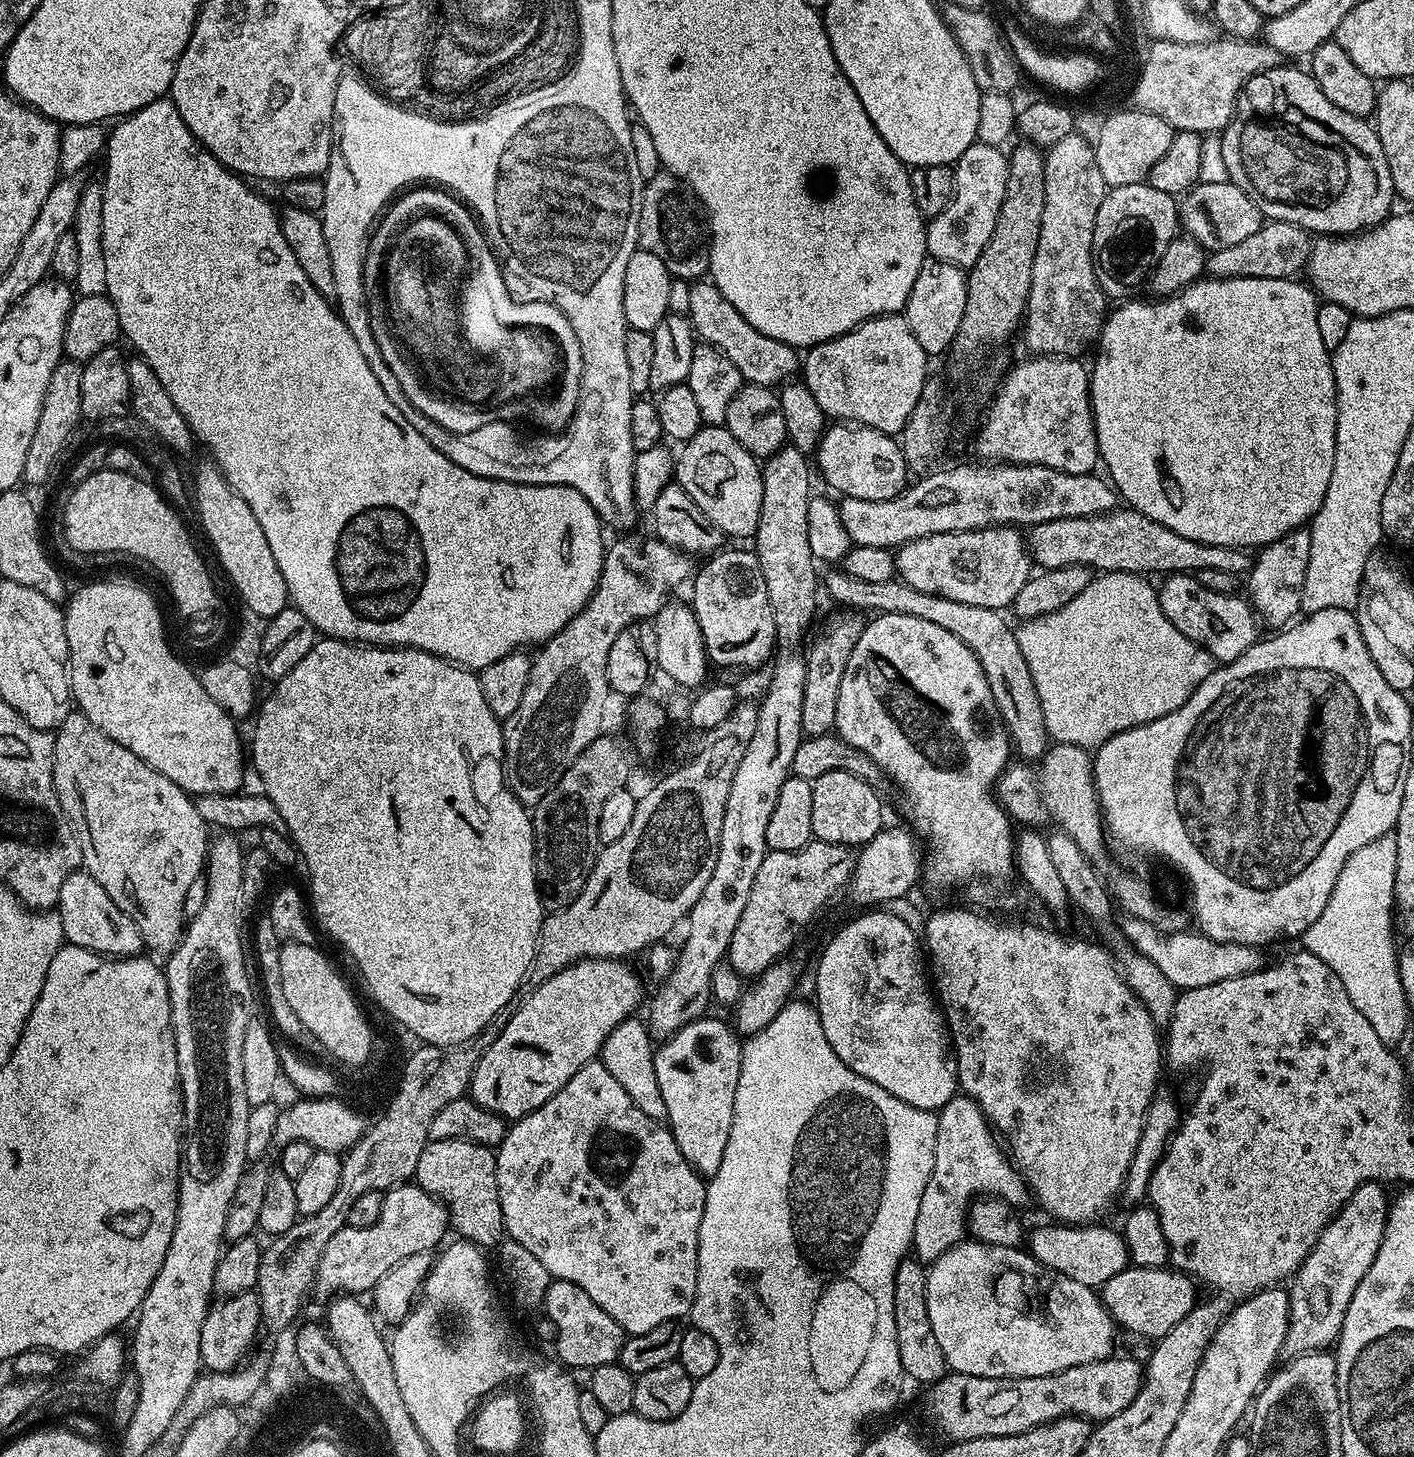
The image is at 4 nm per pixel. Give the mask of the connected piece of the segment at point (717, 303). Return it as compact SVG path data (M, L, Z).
M711 282L691 285L690 306L686 315L692 321L692 331L703 343L714 345L718 351L726 354L726 358L730 358L730 362L734 362L734 366L738 366L741 381L772 388L791 381L795 377L792 375L795 372L797 375L801 367L802 360L797 349L786 342L778 342L778 338L770 338L754 330L754 326L750 326L750 322L746 322L746 318L742 318L742 314L738 314L738 310L734 310L726 298L722 298L720 291Z

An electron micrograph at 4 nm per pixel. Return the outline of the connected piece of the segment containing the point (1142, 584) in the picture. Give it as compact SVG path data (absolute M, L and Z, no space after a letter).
M1106 572L1103 574L1093 575L1092 581L1078 594L1078 598L1070 598L1066 606L1054 610L1045 616L1036 616L1032 620L1026 620L1015 629L1018 647L1022 650L1022 658L1026 658L1026 666L1030 668L1030 678L1034 678L1034 690L1038 694L1038 702L1044 704L1044 725L1048 731L1049 737L1055 743L1069 744L1078 746L1085 750L1095 750L1103 746L1114 734L1130 730L1134 726L1142 726L1146 722L1154 722L1154 718L1162 718L1190 698L1194 690L1212 673L1214 659L1204 648L1191 641L1190 638L1182 634L1166 614L1163 613L1162 606L1159 604L1157 589L1143 575L1135 572Z

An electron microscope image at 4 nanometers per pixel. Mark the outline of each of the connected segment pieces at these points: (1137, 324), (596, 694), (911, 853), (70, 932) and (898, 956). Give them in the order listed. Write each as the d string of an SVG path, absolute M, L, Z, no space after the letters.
M1201 278L1196 283L1190 285L1186 290L1182 290L1177 296L1157 299L1156 304L1147 304L1140 298L1128 298L1116 309L1107 313L1104 321L1104 329L1100 331L1098 347L1095 349L1096 361L1090 364L1090 394L1092 395L1092 417L1096 427L1096 441L1100 451L1102 464L1108 467L1106 476L1114 485L1117 493L1122 497L1123 503L1129 508L1146 514L1146 518L1154 518L1154 522L1162 522L1174 534L1182 534L1182 538L1190 538L1194 542L1203 544L1213 544L1214 546L1230 546L1231 548L1243 548L1245 550L1259 550L1265 544L1274 542L1286 534L1290 534L1296 528L1305 527L1315 516L1316 511L1322 506L1322 498L1326 498L1326 486L1330 486L1330 474L1334 474L1334 446L1336 445L1336 383L1330 374L1330 352L1326 346L1320 344L1318 334L1318 297L1307 283L1299 279L1289 278L1226 278L1225 280L1214 280L1211 278Z
M655 538L616 540L607 545L596 593L563 630L544 641L540 653L535 653L526 694L522 694L518 710L502 724L502 780L525 806L535 806L574 758L605 731L604 711L610 697L606 662L614 638L637 620L655 617L666 603L664 595L693 575L692 564L683 552Z
M885 826L881 828L878 834L874 834L874 838L870 838L868 844L863 845L859 849L858 855L856 856L856 865L852 871L852 879L850 881L850 893L852 892L854 903L864 904L860 906L884 906L890 900L903 900L909 895L908 891L915 886L916 879L918 881L921 879L922 848L921 845L920 848L916 845L917 837L907 827L904 828Z
M86 870L74 871L70 878L66 878L66 882L62 882L58 911L62 918L64 939L69 944L113 958L134 956L144 948L144 939L138 934L134 922L122 910L118 910L118 906L114 906L114 898L110 898L110 894L106 894L106 890L102 890L102 886L98 886L98 882Z
M864 910L861 916L844 924L828 940L820 962L814 969L816 990L814 1007L820 1016L826 1042L862 1078L878 1082L882 1090L890 1090L894 1098L910 1102L917 1110L939 1113L952 1096L957 1095L956 1057L950 1047L948 1025L930 987L922 940L917 929L887 910Z

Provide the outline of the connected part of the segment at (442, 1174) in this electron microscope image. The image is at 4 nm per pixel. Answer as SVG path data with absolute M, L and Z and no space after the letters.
M429 1140L422 1150L422 1158L418 1158L414 1180L444 1205L451 1231L456 1231L459 1239L481 1250L488 1250L491 1244L499 1245L505 1239L493 1149L469 1140Z

